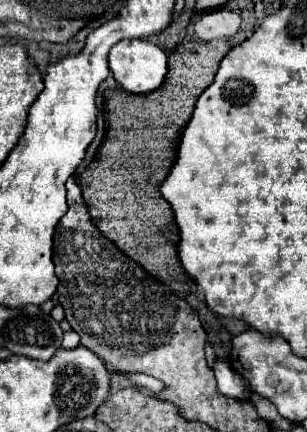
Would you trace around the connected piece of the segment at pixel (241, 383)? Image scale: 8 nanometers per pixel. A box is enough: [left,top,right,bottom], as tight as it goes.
[213,360,251,400]

